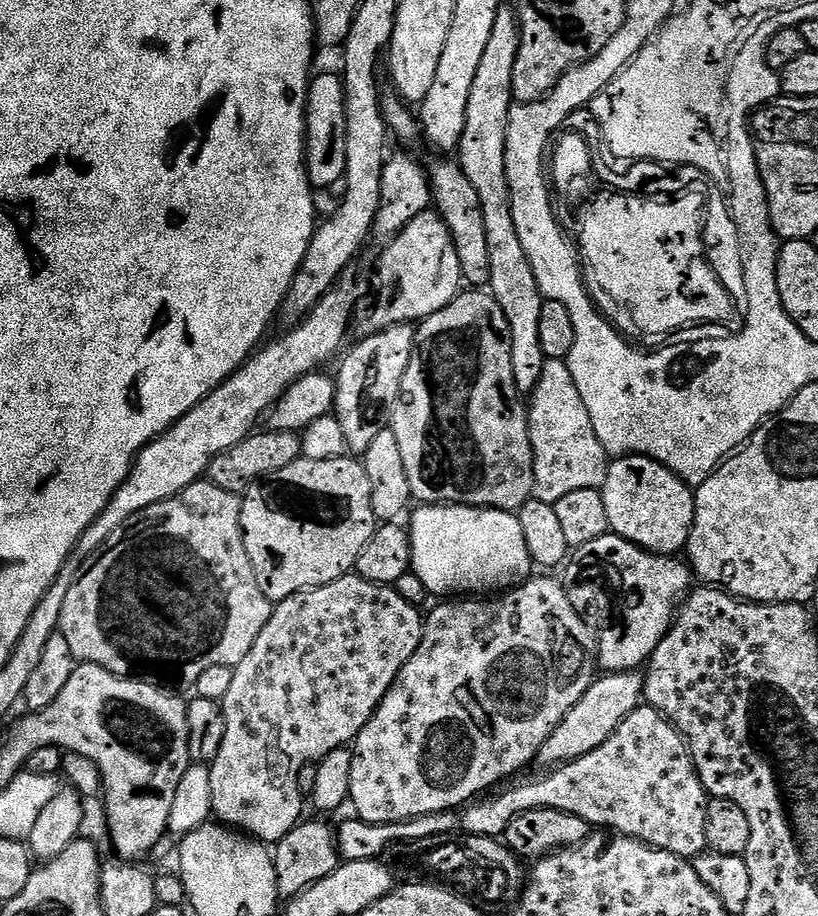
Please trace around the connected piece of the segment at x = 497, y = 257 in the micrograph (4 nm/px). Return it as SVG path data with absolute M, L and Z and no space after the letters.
M501 6L498 16L494 18L494 30L490 30L490 42L482 54L482 63L474 77L470 89L470 102L466 105L466 130L462 130L462 138L458 149L460 169L470 178L474 190L478 193L478 202L482 202L482 218L486 222L486 247L490 249L490 278L487 287L490 295L502 306L502 314L506 314L506 322L510 330L510 362L514 362L514 382L521 394L531 394L538 386L542 377L545 362L542 354L542 342L538 342L538 314L542 314L544 297L534 278L534 270L530 266L530 258L526 258L526 250L522 250L522 238L518 238L518 230L512 217L512 191L508 189L508 171L506 170L506 138L508 137L508 119L514 107L512 98L512 79L514 78L514 62L520 49L520 21L511 7Z

